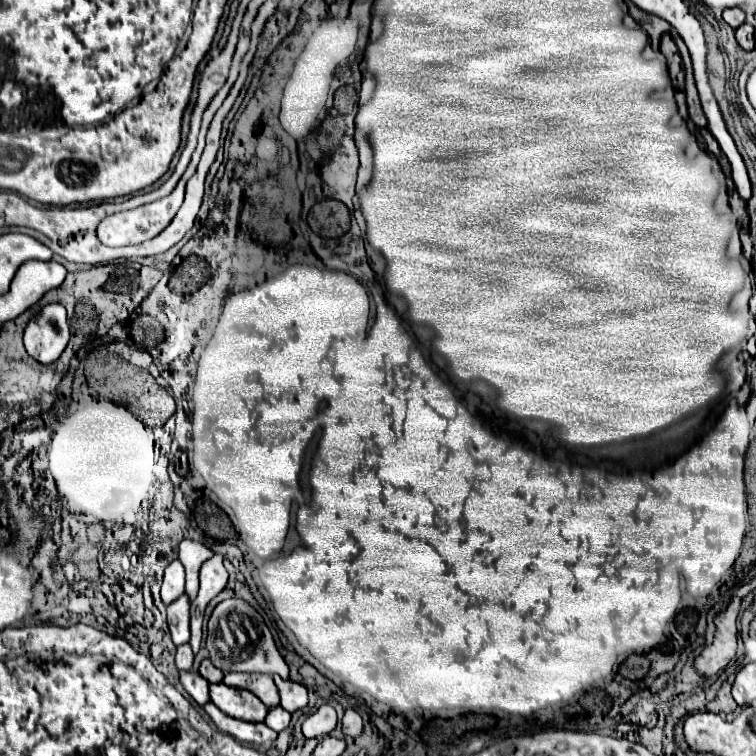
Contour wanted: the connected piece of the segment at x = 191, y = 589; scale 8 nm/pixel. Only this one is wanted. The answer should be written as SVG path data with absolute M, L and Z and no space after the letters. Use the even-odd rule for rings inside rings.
M184 539L180 543L180 563L186 567L186 591L190 595L190 599L196 597L198 593L198 571L202 567L202 563L206 559L210 559L214 555L214 551L210 547L206 547L200 541L192 541L192 539Z

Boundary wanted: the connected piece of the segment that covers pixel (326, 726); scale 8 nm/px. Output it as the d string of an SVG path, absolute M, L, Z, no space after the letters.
M322 705L314 715L302 723L304 737L324 737L336 727L336 711L332 705Z

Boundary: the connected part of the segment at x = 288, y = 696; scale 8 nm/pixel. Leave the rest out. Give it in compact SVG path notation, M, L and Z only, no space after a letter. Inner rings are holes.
M280 675L274 677L274 683L280 691L280 705L294 713L298 709L304 709L308 705L308 693L306 693L306 687L302 683L296 683L296 681L290 681L290 679L280 679Z

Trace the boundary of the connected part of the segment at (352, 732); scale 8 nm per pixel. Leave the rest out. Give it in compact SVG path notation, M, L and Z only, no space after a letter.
M346 709L342 719L342 733L344 737L358 737L362 733L362 717L354 709Z

